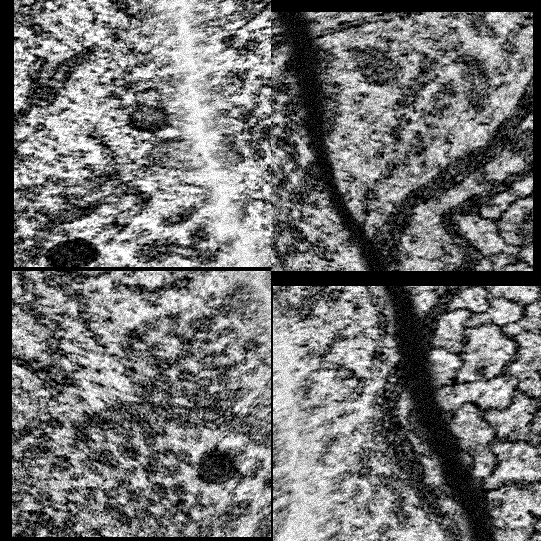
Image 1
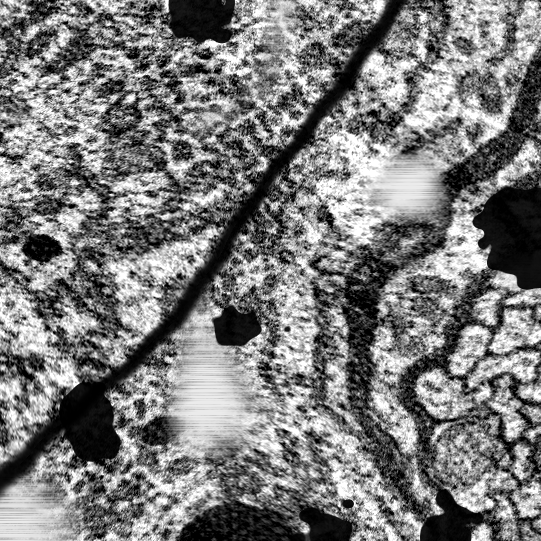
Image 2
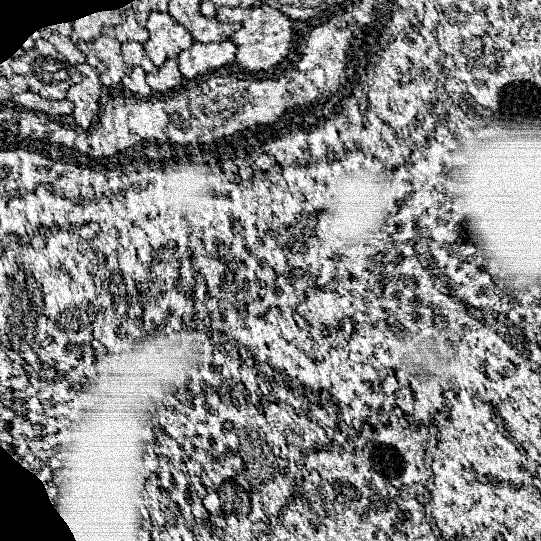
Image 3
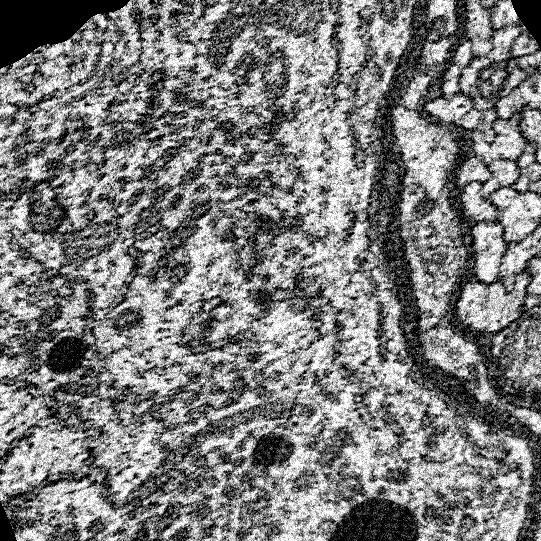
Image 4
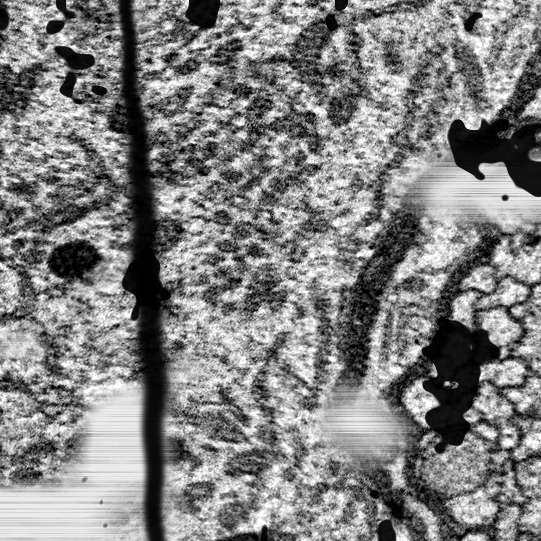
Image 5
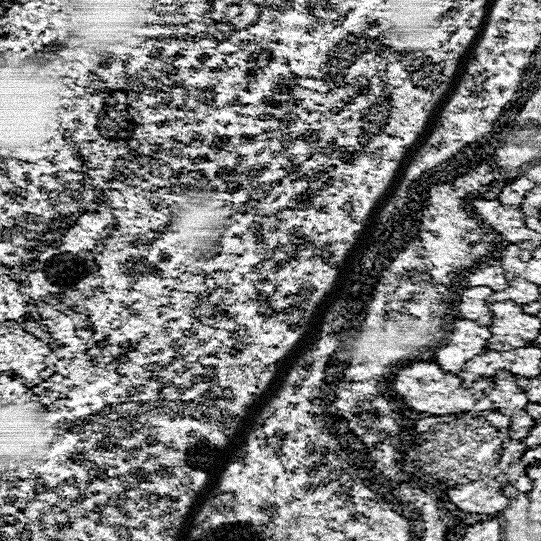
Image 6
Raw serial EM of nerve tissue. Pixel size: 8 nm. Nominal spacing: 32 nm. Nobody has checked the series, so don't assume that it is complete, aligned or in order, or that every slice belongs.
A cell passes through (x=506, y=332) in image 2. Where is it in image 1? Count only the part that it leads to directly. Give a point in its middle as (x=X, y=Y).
(x=487, y=353)

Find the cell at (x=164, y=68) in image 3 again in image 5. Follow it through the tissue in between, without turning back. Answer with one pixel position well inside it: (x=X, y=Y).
(x=461, y=308)

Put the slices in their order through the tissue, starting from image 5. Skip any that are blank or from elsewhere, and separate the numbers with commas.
5, 1, 6, 4, 3, 2

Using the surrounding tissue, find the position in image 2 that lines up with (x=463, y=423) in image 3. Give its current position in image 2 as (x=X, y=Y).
(x=25, y=327)

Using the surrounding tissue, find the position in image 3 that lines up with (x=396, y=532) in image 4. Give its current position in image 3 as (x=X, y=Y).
(x=526, y=97)

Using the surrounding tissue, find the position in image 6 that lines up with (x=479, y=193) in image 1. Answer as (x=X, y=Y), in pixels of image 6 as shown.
(x=493, y=180)

